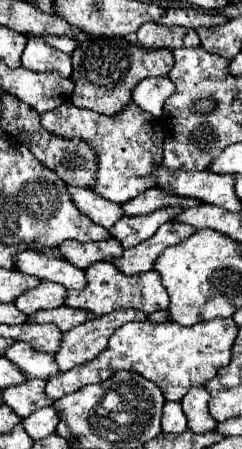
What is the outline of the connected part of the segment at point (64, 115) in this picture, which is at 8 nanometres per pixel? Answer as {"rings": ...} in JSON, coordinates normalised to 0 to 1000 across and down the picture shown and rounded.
{"rings":[[[533,225],[533,234],[475,256],[417,256],[368,243],[326,243],[302,229],[269,229],[202,252],[178,252],[169,278],[252,305],[335,305],[401,332],[409,381],[384,425],[417,439],[517,452],[640,412],[632,381],[674,354],[674,283],[649,261],[591,247],[558,225]]]}

